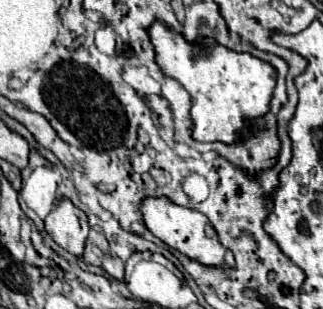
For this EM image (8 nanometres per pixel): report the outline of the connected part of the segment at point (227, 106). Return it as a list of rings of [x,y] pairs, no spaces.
[[[153,23],[149,35],[157,51],[159,67],[165,75],[177,79],[193,99],[193,137],[197,141],[233,143],[237,135],[247,131],[247,119],[261,117],[269,111],[271,93],[277,81],[275,69],[269,63],[249,53],[235,53],[217,43],[209,43],[209,39],[193,47],[185,43],[181,35],[169,31],[165,23]]]

